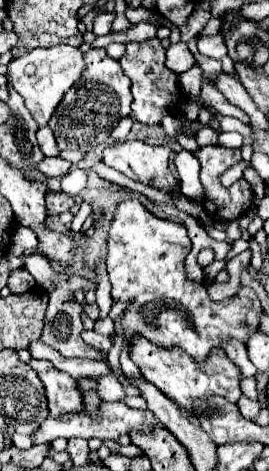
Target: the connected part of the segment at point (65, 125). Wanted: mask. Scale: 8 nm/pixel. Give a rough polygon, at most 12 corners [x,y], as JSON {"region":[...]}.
{"region":[[105,49],[49,127],[59,149],[103,145],[131,113],[131,81]]}

